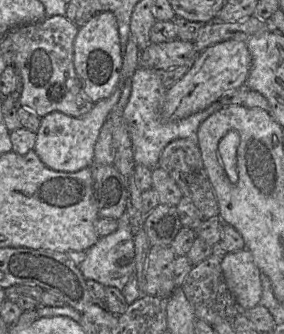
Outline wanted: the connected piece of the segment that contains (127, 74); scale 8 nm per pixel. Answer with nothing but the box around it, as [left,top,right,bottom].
[33,33,140,172]

